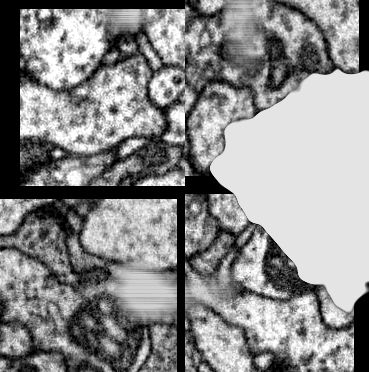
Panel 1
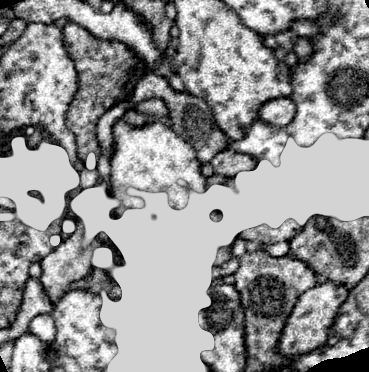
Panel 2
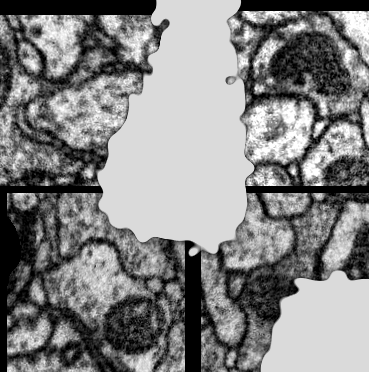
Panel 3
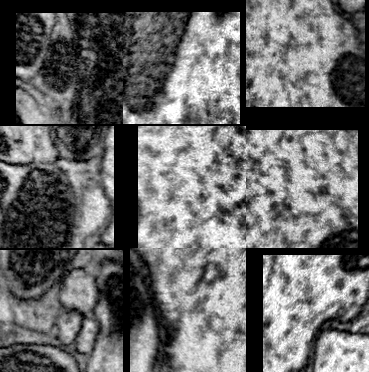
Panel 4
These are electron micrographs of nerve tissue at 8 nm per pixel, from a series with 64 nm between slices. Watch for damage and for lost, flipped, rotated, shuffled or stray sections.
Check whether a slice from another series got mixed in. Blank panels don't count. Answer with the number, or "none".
4

